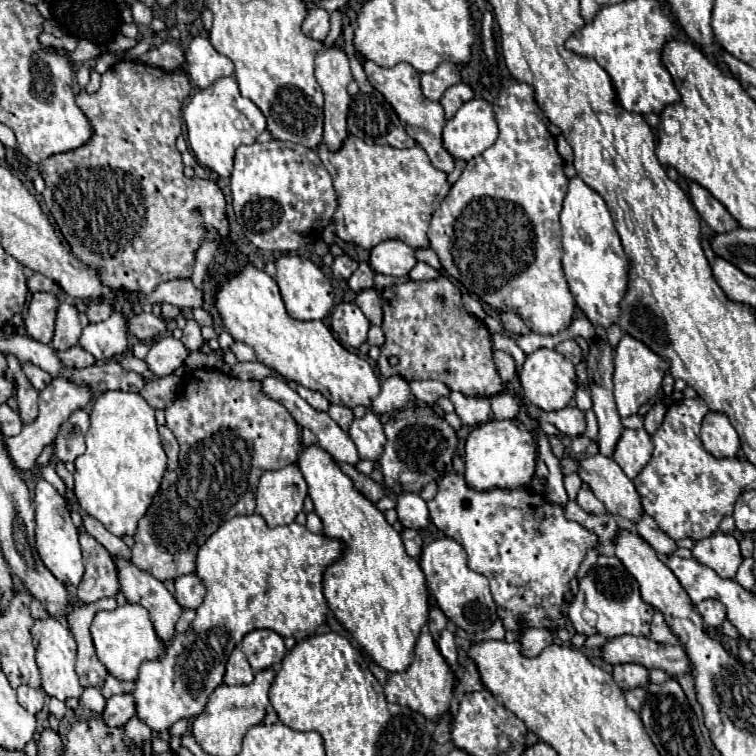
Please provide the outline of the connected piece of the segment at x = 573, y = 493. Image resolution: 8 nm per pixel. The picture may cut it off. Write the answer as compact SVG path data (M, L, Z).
M575 472L568 476L565 476L563 482L569 500L575 500L583 483L579 475Z

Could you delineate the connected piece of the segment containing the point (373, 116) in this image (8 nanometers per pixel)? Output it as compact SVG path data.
M344 25L344 29L342 29L342 37L344 37L344 41L346 41L346 53L350 55L352 75L354 75L354 79L356 79L358 87L360 87L360 93L358 93L356 97L352 97L352 101L350 101L350 111L348 111L348 131L350 131L350 135L360 137L360 139L366 141L368 145L392 145L392 147L398 147L398 149L414 147L416 141L406 135L404 127L400 125L400 121L398 121L398 117L396 117L396 113L394 113L394 109L390 107L390 103L382 97L382 93L378 93L378 91L370 85L370 81L368 81L368 77L366 77L362 65L358 63L358 59L356 59L356 55L354 55L350 43L348 43L348 37L350 37L348 25Z

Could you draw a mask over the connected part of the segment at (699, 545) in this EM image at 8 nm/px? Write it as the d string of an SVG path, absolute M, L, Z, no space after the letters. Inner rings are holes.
M716 531L714 535L696 541L696 545L692 547L692 557L698 563L714 569L718 577L726 579L734 579L742 563L738 541L730 533L722 531Z

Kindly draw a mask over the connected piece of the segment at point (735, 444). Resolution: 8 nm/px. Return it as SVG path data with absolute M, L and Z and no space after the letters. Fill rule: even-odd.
M708 413L704 417L700 437L704 449L716 459L732 459L740 449L740 439L736 429L722 413Z

